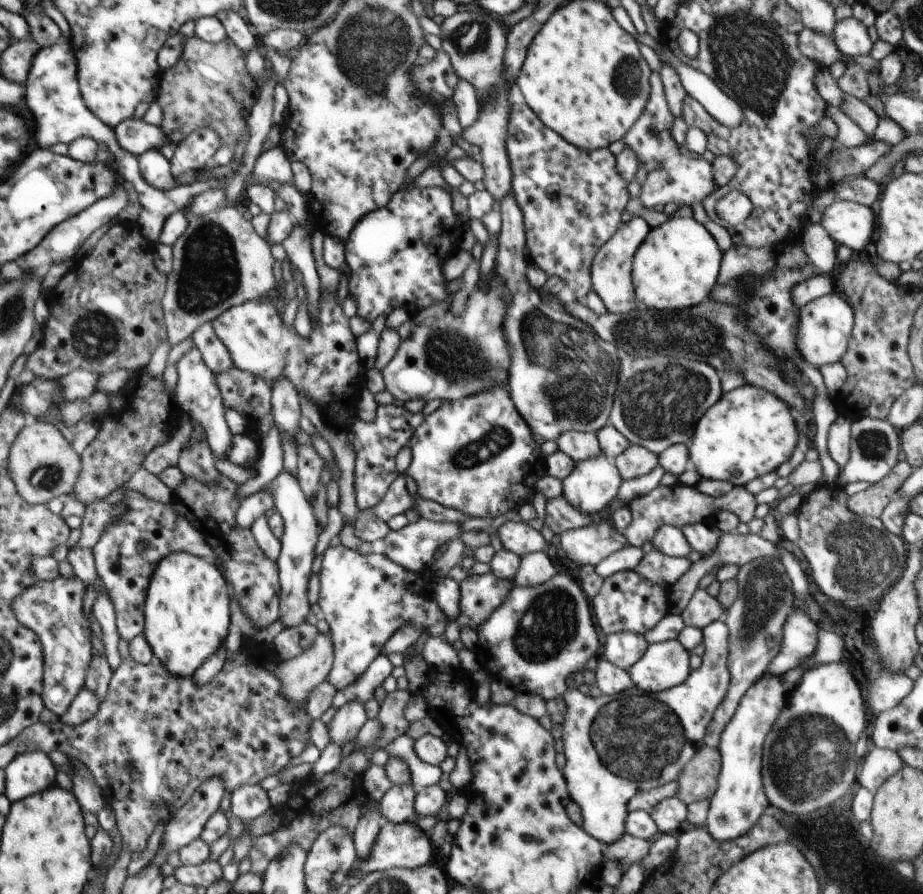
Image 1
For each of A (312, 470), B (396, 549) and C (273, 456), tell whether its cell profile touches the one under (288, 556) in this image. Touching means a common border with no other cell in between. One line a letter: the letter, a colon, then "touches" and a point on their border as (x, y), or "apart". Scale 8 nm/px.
A: touches (302, 490)
B: apart
C: touches (275, 477)

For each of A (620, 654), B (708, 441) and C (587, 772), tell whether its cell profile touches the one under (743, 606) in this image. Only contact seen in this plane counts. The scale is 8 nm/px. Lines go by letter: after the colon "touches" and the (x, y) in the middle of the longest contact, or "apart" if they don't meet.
A: apart
B: apart
C: touches (728, 682)

